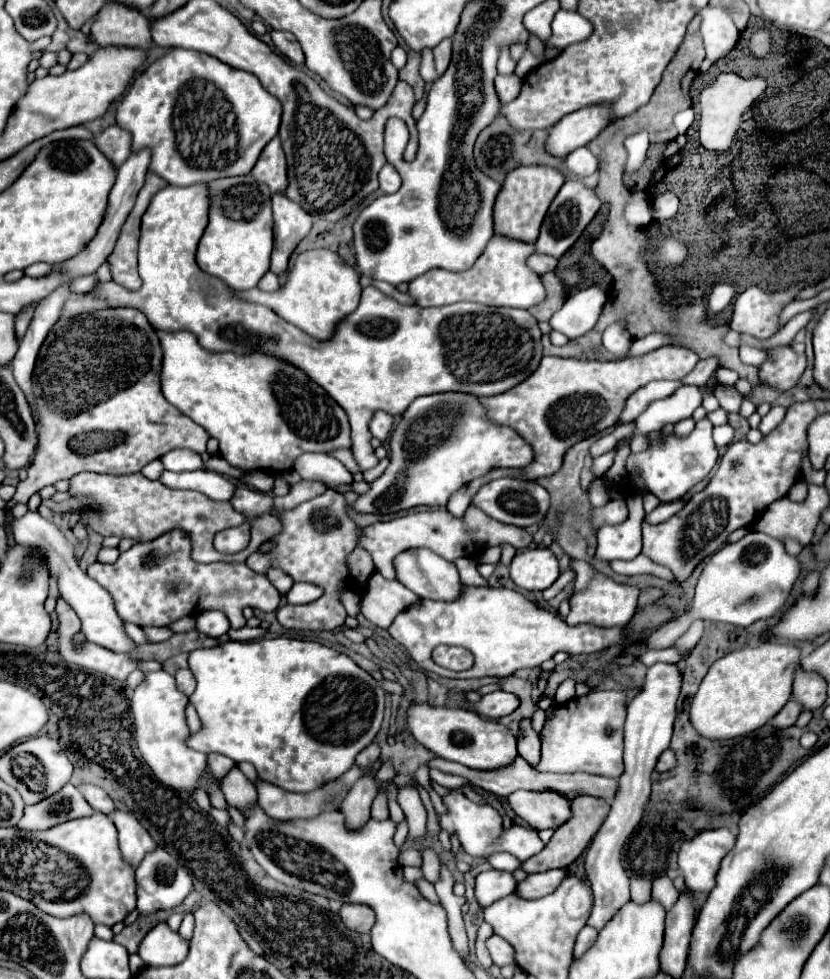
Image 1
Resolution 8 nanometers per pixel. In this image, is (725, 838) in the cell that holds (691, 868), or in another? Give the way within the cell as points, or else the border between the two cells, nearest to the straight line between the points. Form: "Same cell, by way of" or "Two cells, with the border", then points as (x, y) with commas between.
Same cell, by way of (700, 842)

